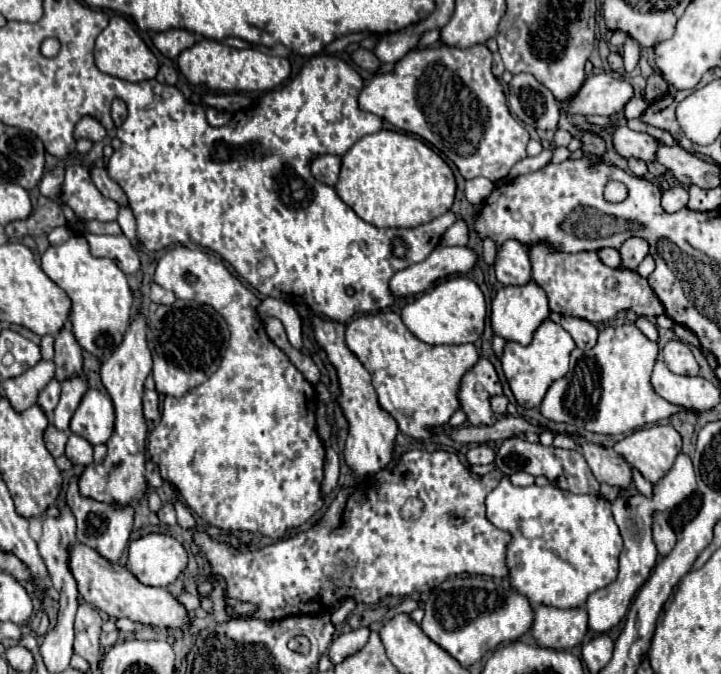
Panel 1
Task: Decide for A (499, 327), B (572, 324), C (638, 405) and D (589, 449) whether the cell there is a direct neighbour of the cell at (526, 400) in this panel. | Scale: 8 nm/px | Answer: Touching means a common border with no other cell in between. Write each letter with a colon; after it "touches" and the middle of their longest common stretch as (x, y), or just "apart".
A: touches (532, 334)
B: touches (568, 334)
C: touches (558, 378)
D: apart

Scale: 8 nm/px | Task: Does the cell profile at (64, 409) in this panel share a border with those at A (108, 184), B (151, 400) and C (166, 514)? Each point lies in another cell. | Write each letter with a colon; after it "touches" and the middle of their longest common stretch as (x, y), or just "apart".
A: apart
B: apart
C: apart

